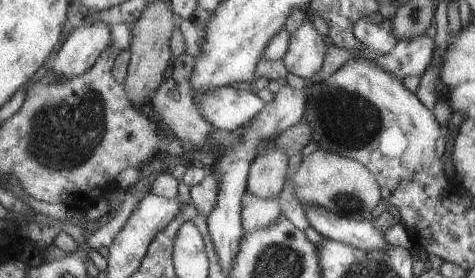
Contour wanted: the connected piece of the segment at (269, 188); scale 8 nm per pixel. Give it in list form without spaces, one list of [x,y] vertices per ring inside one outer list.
[[[278,147],[278,149],[270,149],[270,151],[263,152],[252,163],[249,176],[249,191],[252,191],[254,195],[258,195],[258,197],[262,197],[263,199],[278,197],[282,193],[284,183],[288,179],[288,171],[290,171],[290,155],[286,151],[282,151]]]

